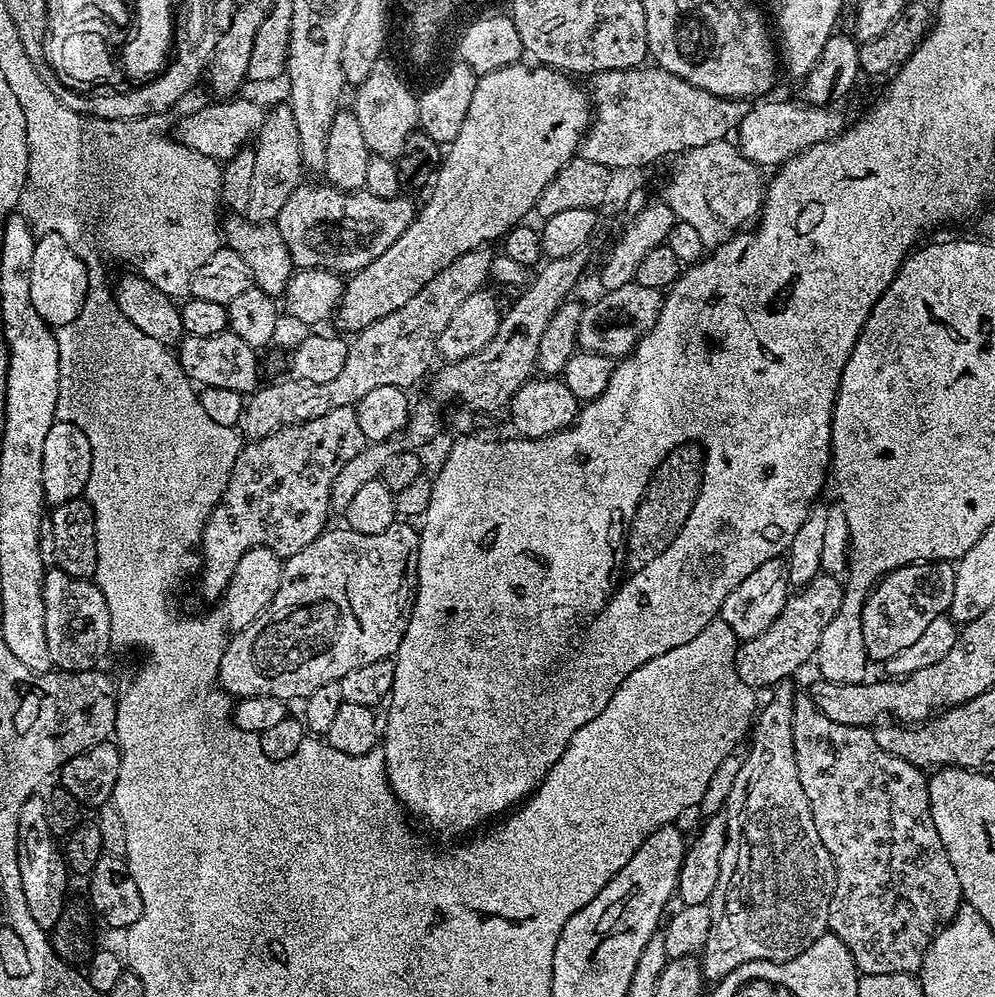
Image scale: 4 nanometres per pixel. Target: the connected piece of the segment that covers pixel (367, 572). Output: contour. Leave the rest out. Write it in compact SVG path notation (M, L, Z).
M397 522L391 524L389 528L382 530L382 534L358 534L354 529L347 526L329 527L318 538L314 538L314 542L310 542L310 546L298 550L298 554L287 557L280 570L280 589L274 594L270 606L266 606L266 610L262 610L262 614L258 614L258 618L254 618L254 622L250 622L250 626L246 626L242 631L235 633L225 643L224 653L220 659L219 687L232 698L269 696L285 702L291 702L291 700L300 702L303 701L304 697L314 694L314 690L318 690L318 686L335 684L346 674L350 674L350 670L358 670L358 666L366 666L370 662L395 657L408 625L408 613L412 610L412 602L416 591L420 533L413 525L411 528L408 524L411 523Z

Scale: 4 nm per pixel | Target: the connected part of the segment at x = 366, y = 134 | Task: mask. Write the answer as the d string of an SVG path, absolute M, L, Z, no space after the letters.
M378 66L355 89L356 105L354 111L358 126L362 126L362 138L372 156L381 156L395 161L403 148L407 136L417 131L416 102L408 96L400 81L393 75L394 67Z

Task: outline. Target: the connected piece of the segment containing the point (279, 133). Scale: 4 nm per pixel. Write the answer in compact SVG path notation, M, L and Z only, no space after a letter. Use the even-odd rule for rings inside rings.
M280 102L273 112L265 115L254 140L254 174L251 175L250 202L246 215L253 224L275 221L286 198L302 183L302 161L298 146L298 126L287 103Z

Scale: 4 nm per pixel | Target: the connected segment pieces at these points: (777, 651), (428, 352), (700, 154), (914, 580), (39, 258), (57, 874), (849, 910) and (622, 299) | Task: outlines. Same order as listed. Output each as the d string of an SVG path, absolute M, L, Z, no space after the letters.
M819 574L795 594L789 595L786 606L778 618L762 634L758 634L753 640L745 640L736 649L736 673L746 686L753 690L771 689L780 681L795 677L795 672L803 666L804 663L811 661L818 650L818 642L822 638L822 630L830 626L830 618L838 614L838 606L842 604L842 594L844 593L843 583L835 575Z
M488 250L467 252L454 258L454 262L450 262L446 270L434 274L434 278L430 278L430 282L426 282L426 286L422 286L422 290L418 290L418 294L414 294L406 306L394 310L394 314L386 314L386 318L378 318L378 322L355 333L348 345L346 366L342 366L334 382L315 384L283 378L277 384L265 383L257 387L247 397L244 406L243 435L252 440L261 440L263 436L269 436L271 432L277 432L289 424L313 420L322 414L330 414L330 410L351 408L377 386L411 389L411 384L429 375L428 367L432 360L437 359L436 339L442 330L446 330L446 322L450 322L454 310L458 310L458 306L462 306L470 294L481 291L489 283L492 258L493 253Z
M729 139L707 143L706 146L688 149L673 157L670 168L670 181L662 190L662 202L671 208L673 216L681 223L688 224L698 230L705 249L711 250L722 245L741 231L746 222L755 221L763 209L766 186L761 178L759 167L745 159L739 152L739 147Z
M948 562L907 564L901 568L895 568L893 572L887 572L876 583L876 587L868 593L862 606L862 642L866 646L869 661L883 662L894 658L898 650L906 650L906 646L912 645L926 631L926 626L934 622L934 618L945 615L954 596L955 577L955 567Z
M60 234L40 236L30 260L30 302L38 316L53 328L69 325L81 313L91 273L84 260Z
M40 794L26 798L26 802L22 802L22 814L18 814L18 874L22 874L22 894L26 894L30 918L46 930L55 928L69 899L70 873L61 845L46 822L46 802Z
M807 694L797 695L792 704L792 733L794 734L794 758L798 766L798 778L802 782L802 790L806 790L806 798L810 802L810 810L814 818L814 830L818 830L818 838L822 838L822 846L830 854L834 862L836 878L832 889L832 897L828 903L828 932L836 936L850 950L856 963L856 971L869 976L870 974L915 973L924 961L924 951L932 942L938 929L954 918L960 909L962 897L958 874L954 874L954 866L946 854L946 846L942 846L942 838L938 838L938 830L934 830L934 818L930 814L928 801L928 776L910 762L882 750L878 742L874 742L868 728L858 726L842 726L842 722L830 722L814 702L810 702Z
M635 282L607 290L592 305L585 307L577 330L577 345L585 352L623 358L636 347L642 336L652 329L662 303L661 289L647 289Z

